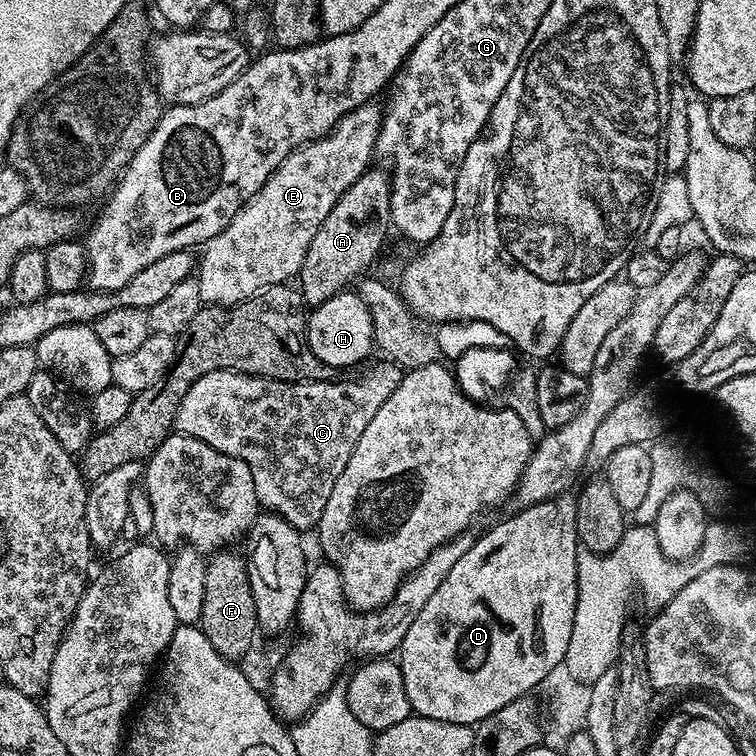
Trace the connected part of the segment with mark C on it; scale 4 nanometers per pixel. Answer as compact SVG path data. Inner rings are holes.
M387 358L379 362L381 364L362 373L357 380L333 378L287 384L285 380L267 380L247 376L245 372L202 374L182 397L174 428L181 436L193 436L206 442L206 446L214 446L214 450L222 450L222 454L230 454L230 458L246 462L250 474L254 474L254 490L260 508L276 513L304 534L307 528L315 529L319 525L322 510L326 510L326 502L330 502L334 482L338 482L338 474L346 470L346 462L350 462L350 454L354 454L362 430L370 426L370 418L378 414L382 402L400 385L400 365Z

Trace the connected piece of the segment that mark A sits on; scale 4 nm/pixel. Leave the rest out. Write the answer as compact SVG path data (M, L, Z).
M369 167L352 183L350 190L338 198L334 210L326 214L326 222L318 226L318 234L314 234L298 273L298 291L304 297L305 305L315 306L326 302L331 296L355 285L367 273L364 271L379 258L380 247L390 233L392 222L392 182L385 169L383 172L376 167Z

